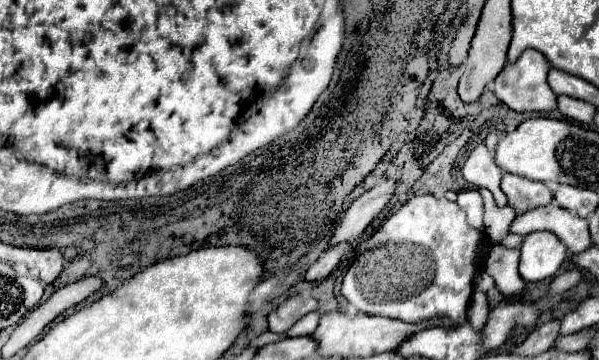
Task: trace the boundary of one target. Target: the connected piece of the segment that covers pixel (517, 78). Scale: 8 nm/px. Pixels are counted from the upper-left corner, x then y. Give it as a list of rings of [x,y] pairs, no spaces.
[[[525,49],[517,61],[507,63],[503,67],[503,71],[497,75],[493,93],[501,103],[505,103],[507,107],[511,107],[513,111],[519,111],[519,113],[551,111],[551,109],[555,109],[555,95],[547,85],[547,71],[549,71],[549,63],[545,61],[545,57],[539,51]]]

